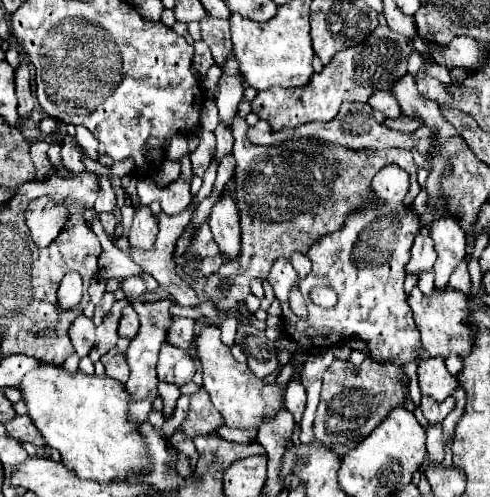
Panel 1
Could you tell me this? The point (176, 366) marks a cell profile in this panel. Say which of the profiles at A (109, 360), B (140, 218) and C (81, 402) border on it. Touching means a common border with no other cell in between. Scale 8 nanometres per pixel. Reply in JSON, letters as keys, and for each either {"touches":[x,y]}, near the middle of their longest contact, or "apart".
{"A":"apart","B":"apart","C":"apart"}

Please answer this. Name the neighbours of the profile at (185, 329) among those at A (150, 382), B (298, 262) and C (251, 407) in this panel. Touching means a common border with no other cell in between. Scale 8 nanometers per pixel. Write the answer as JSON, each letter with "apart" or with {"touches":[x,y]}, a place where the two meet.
{"A":{"touches":[167,329]},"B":"apart","C":{"touches":[194,338]}}

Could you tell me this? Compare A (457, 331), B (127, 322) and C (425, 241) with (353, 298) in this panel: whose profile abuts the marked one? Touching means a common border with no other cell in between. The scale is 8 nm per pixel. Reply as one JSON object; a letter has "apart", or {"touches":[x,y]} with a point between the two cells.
{"A":{"touches":[414,320]},"B":"apart","C":{"touches":[410,249]}}

